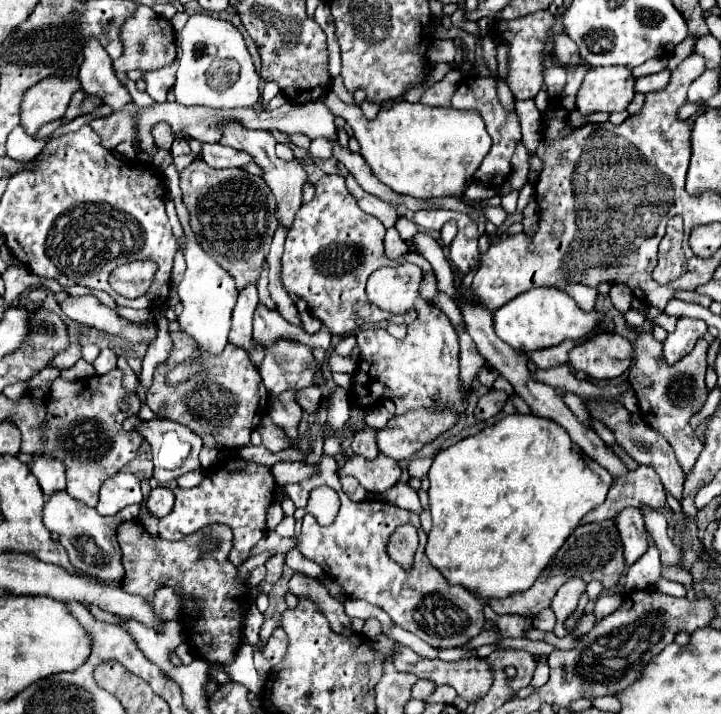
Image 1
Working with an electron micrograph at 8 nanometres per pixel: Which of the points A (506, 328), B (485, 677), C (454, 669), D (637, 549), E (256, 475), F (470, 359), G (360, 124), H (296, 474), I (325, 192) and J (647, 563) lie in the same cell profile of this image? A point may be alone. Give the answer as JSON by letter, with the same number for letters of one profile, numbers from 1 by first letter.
{"A":1,"B":2,"C":2,"D":3,"E":4,"F":5,"G":6,"H":7,"I":8,"J":9}

